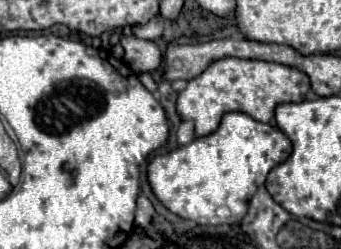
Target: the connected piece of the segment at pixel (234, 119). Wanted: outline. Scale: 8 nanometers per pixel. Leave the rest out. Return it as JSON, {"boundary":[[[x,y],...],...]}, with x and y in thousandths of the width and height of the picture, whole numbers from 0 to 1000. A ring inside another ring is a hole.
{"boundary":[[[663,454],[645,486],[645,510],[628,534],[604,550],[575,550],[557,582],[540,582],[493,622],[457,622],[434,655],[434,735],[457,799],[510,863],[563,880],[581,904],[651,904],[651,896],[680,904],[710,888],[733,791],[780,727],[786,687],[815,655],[839,647],[850,614],[856,614],[856,574],[821,518],[786,494],[745,486],[721,454]]]}

